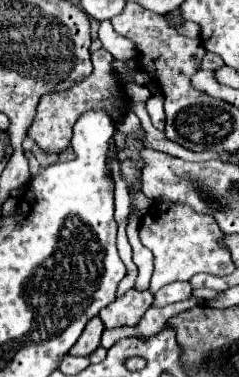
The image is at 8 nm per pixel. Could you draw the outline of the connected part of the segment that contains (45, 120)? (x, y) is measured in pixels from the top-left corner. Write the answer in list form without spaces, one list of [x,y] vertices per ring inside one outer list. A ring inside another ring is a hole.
[[[104,48],[96,50],[96,52],[92,52],[92,66],[94,66],[94,70],[92,70],[92,74],[88,78],[84,78],[82,82],[74,84],[66,92],[50,92],[50,94],[42,96],[42,100],[38,104],[38,110],[36,110],[34,124],[28,130],[28,136],[32,140],[36,140],[42,150],[46,150],[48,154],[62,152],[68,146],[70,138],[72,138],[74,122],[86,110],[104,108],[104,110],[110,112],[110,116],[116,118],[116,122],[124,116],[124,106],[126,106],[128,98],[126,98],[126,92],[120,86],[116,86],[112,70],[110,70],[110,62],[112,62],[112,54],[110,52],[106,52]],[[118,88],[120,88],[120,92],[118,92]]]

